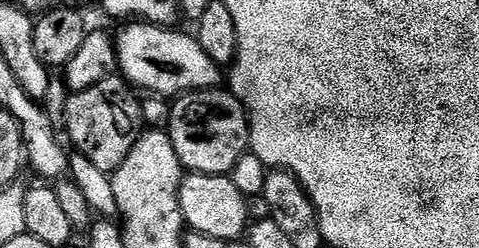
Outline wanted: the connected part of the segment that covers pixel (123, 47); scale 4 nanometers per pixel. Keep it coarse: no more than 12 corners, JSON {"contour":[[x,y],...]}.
{"contour":[[130,22],[118,72],[163,98],[223,83],[193,35]]}

